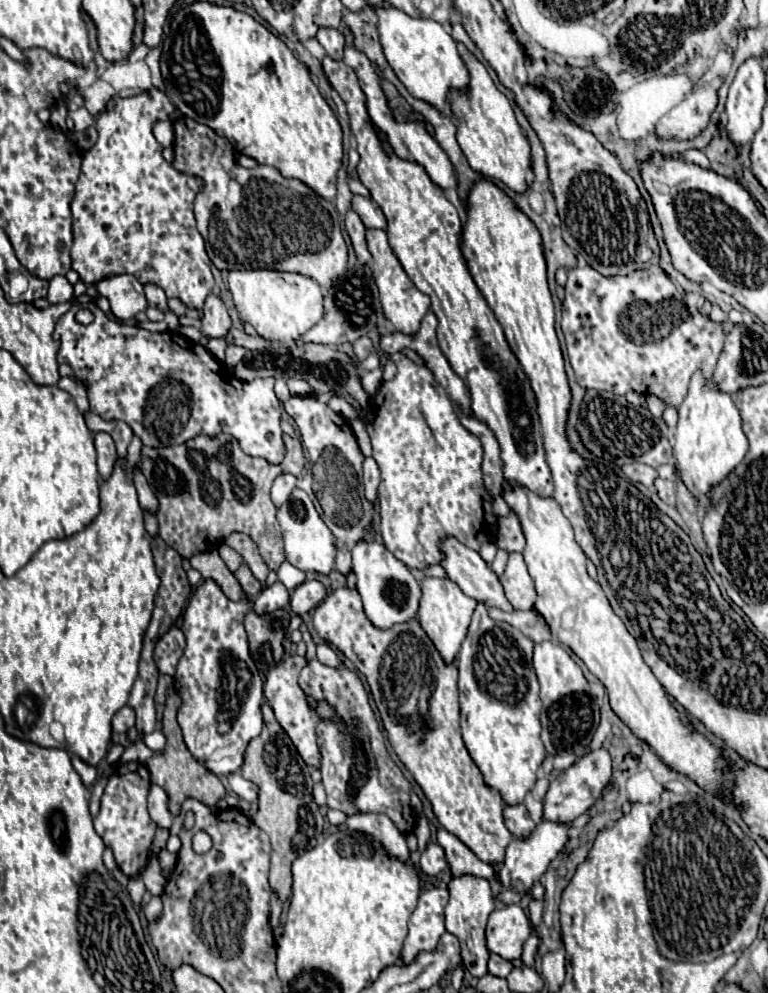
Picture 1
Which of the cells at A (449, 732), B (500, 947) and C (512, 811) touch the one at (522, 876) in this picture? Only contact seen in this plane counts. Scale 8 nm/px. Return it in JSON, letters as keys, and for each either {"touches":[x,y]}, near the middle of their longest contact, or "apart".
{"A":{"touches":[505,851]},"B":{"touches":[509,904]},"C":{"touches":[526,833]}}

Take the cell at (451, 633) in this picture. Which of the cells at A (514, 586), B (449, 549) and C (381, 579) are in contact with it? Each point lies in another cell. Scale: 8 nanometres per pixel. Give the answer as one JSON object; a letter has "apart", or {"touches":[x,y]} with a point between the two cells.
{"A":"apart","B":{"touches":[462,590]},"C":{"touches":[419,602]}}

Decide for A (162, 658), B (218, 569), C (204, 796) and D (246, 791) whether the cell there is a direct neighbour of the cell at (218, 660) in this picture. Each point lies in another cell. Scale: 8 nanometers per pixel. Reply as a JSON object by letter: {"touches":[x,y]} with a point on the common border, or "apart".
{"A":{"touches":[184,648]},"B":{"touches":[220,589]},"C":{"touches":[184,741]},"D":{"touches":[230,772]}}

